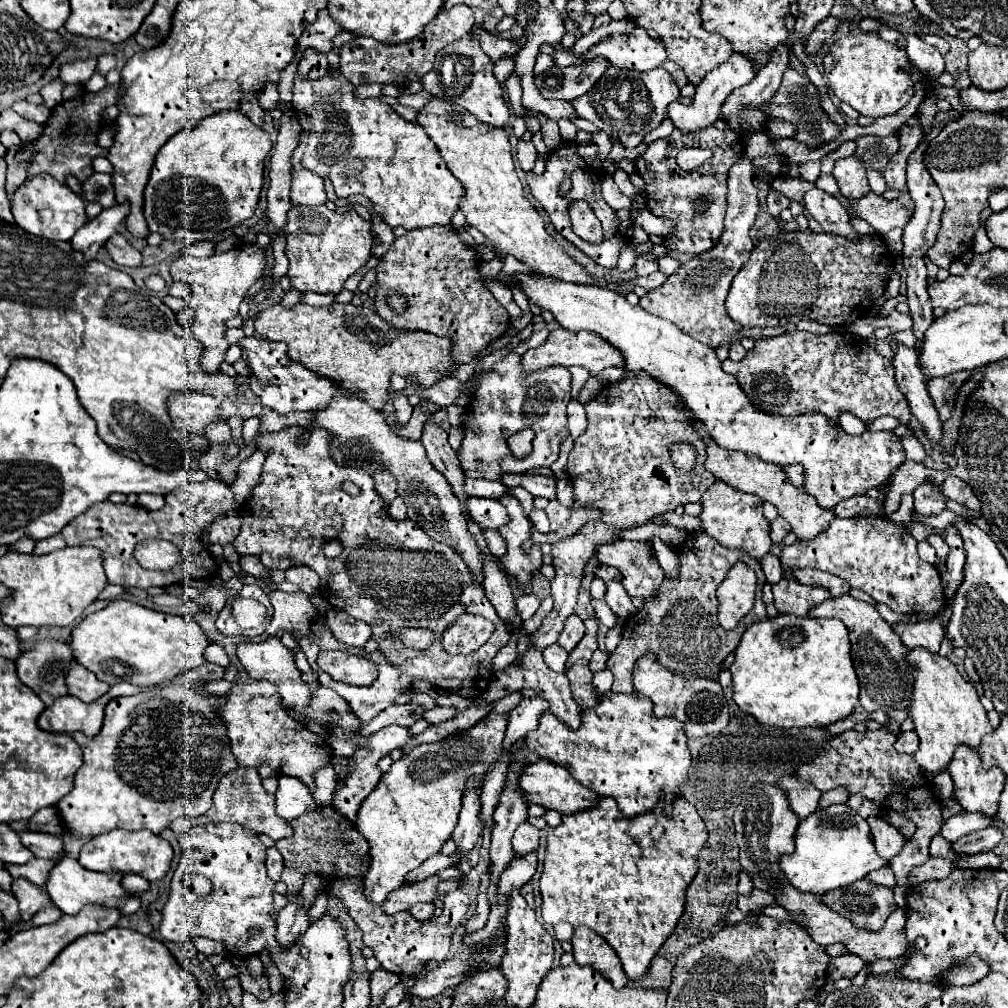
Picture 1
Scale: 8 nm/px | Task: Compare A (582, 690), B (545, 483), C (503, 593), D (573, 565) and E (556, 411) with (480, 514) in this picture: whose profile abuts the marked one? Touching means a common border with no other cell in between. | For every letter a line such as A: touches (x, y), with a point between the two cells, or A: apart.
A: apart
B: apart
C: touches (472, 519)
D: apart
E: apart

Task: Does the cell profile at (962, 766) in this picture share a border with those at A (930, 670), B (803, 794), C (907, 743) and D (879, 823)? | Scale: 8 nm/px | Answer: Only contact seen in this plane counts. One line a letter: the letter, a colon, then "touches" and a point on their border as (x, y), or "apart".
A: touches (956, 746)
B: apart
C: apart
D: apart

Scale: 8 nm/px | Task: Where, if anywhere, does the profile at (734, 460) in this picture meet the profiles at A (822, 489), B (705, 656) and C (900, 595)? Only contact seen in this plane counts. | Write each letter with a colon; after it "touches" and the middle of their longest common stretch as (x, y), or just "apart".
A: touches (734, 449)
B: apart
C: touches (819, 534)

